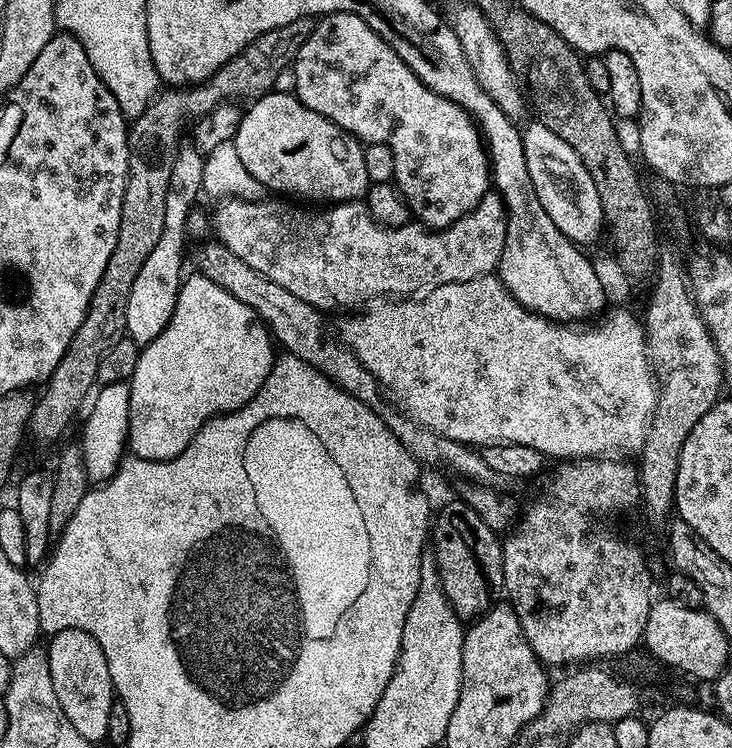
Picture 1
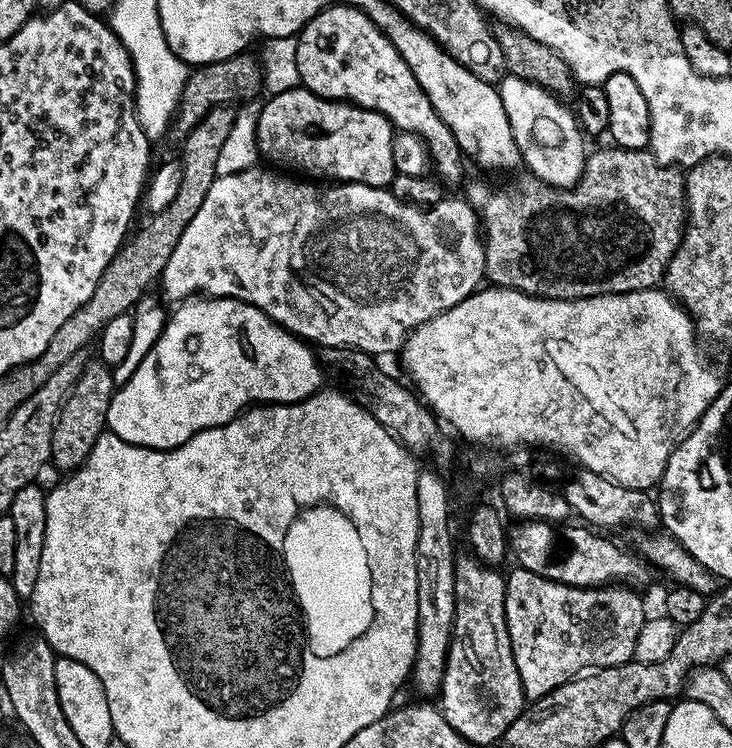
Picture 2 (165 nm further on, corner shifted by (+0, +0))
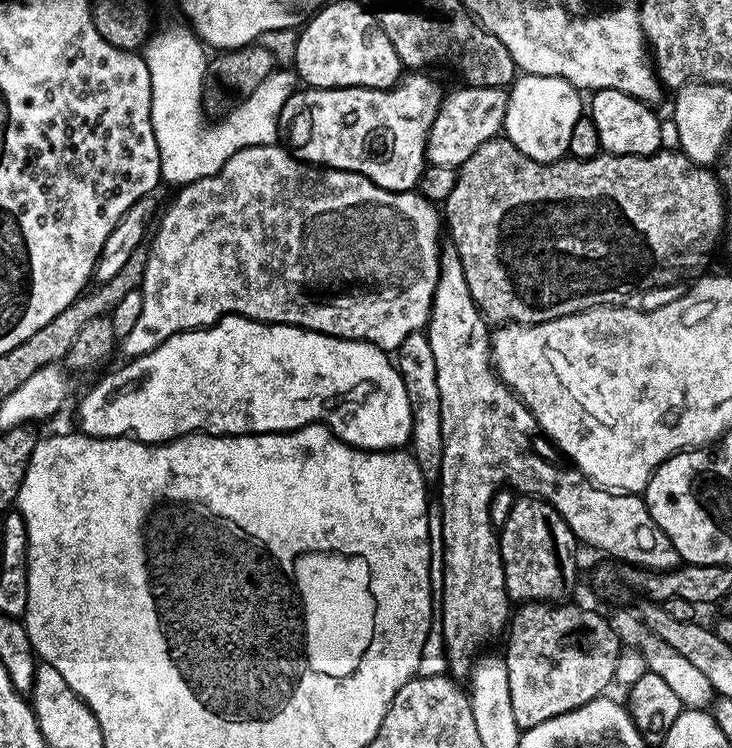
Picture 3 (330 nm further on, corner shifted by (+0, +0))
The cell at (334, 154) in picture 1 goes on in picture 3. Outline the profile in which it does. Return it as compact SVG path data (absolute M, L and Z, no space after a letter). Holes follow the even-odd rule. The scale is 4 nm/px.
M416 70L411 74L405 75L395 88L309 88L293 92L291 98L282 106L280 115L280 127L282 129L283 139L286 141L286 147L292 155L297 156L301 162L323 166L324 168L337 168L343 172L357 172L359 176L365 176L370 182L374 182L379 188L385 188L391 192L411 192L420 183L420 175L426 167L426 157L428 154L428 135L430 126L434 126L434 118L440 109L442 91L440 84L436 80L431 80L428 74Z

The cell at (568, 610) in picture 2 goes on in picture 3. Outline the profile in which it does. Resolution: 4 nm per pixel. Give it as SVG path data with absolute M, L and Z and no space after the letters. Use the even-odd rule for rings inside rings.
M524 602L511 613L506 628L508 649L502 652L510 682L510 706L514 706L514 722L520 729L533 728L558 714L586 706L591 700L603 697L614 681L614 665L622 647L618 634L607 615L599 616L588 608L569 602Z

